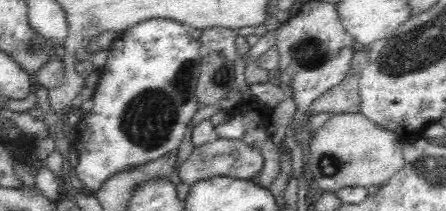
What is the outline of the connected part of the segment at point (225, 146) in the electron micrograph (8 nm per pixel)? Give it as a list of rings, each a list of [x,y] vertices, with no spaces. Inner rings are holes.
[[[216,138],[194,148],[190,157],[178,167],[177,172],[180,181],[190,186],[212,176],[228,176],[251,181],[262,171],[262,167],[264,160],[258,150],[244,144],[240,139]]]

